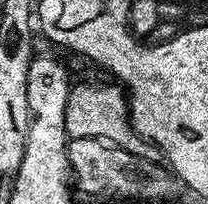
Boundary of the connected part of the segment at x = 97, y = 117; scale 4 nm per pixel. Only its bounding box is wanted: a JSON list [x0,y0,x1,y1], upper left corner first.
[64,83,154,157]

